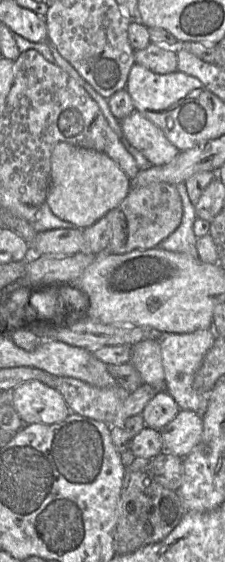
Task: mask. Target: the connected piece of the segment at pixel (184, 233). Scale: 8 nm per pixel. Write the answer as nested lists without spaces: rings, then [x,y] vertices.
[[[178,183],[175,186],[183,207],[181,223],[172,234],[159,244],[158,247],[167,251],[183,253],[190,255],[193,258],[198,258],[196,249],[198,238],[193,231],[193,224],[197,218],[195,208],[188,196],[185,184]]]

